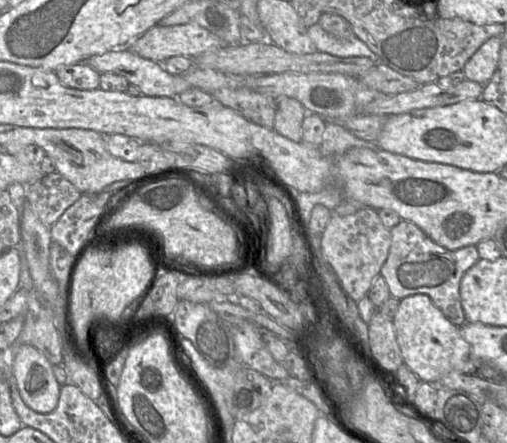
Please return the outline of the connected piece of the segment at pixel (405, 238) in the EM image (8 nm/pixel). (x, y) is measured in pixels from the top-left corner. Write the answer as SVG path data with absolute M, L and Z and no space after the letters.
M401 220L390 229L391 245L380 275L384 277L392 297L403 299L414 294L425 294L455 326L466 323L460 298L460 283L465 272L480 259L475 245L449 250L435 243L417 225Z

